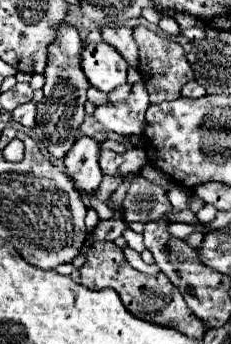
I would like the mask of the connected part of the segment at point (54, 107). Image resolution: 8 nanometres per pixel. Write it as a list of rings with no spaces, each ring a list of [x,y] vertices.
[[[63,21],[57,27],[57,35],[53,43],[49,45],[49,55],[47,55],[47,65],[45,65],[45,99],[43,103],[37,105],[37,127],[35,135],[41,141],[39,147],[47,149],[51,157],[61,159],[65,153],[71,149],[71,143],[75,137],[71,137],[71,131],[77,129],[83,123],[83,103],[87,101],[87,89],[89,81],[81,69],[81,49],[83,41],[79,37],[79,31]]]

